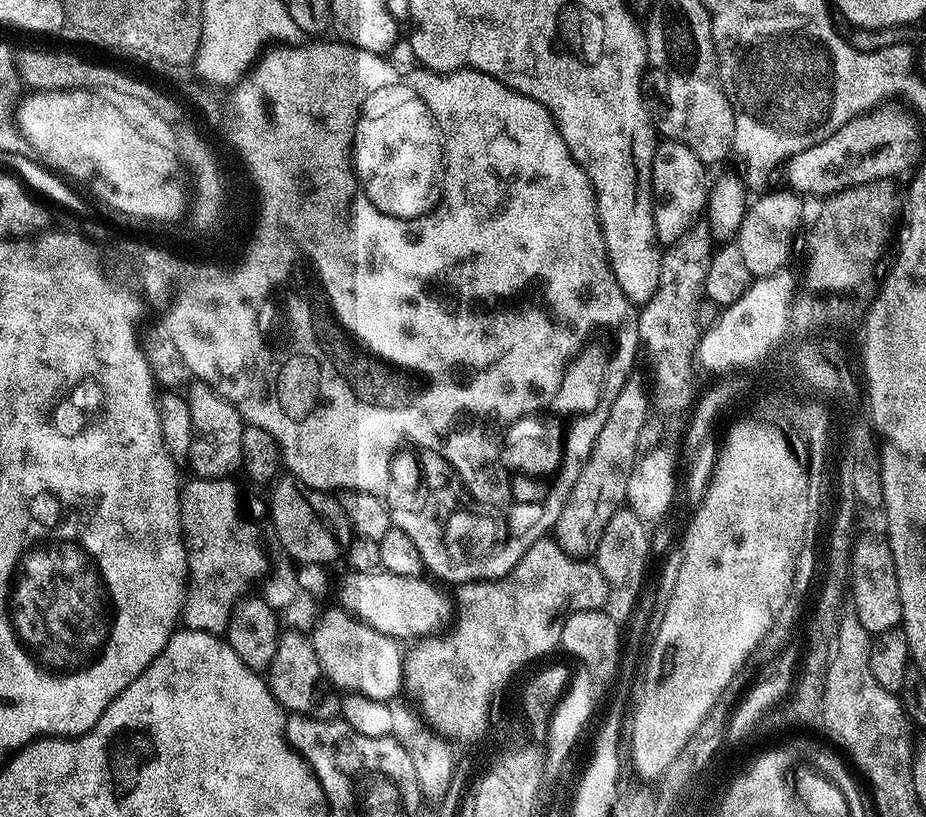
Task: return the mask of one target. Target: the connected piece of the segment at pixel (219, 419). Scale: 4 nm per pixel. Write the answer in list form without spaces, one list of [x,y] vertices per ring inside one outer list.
[[[192,382],[187,385],[186,399],[190,406],[190,418],[194,439],[190,453],[190,465],[197,477],[206,480],[223,480],[243,465],[242,434],[246,427],[240,411],[226,398],[222,398],[208,384]]]

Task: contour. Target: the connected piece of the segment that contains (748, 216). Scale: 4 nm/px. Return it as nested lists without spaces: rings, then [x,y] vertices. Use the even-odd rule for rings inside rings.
[[[783,190],[783,191],[784,192],[765,191],[763,194],[760,194],[760,195],[765,194],[765,196],[760,196],[757,198],[757,200],[755,197],[755,199],[753,199],[751,203],[749,203],[748,209],[746,210],[746,214],[742,218],[742,226],[740,227],[740,233],[737,234],[735,238],[735,243],[739,244],[740,249],[742,250],[742,259],[746,261],[746,267],[749,268],[749,270],[751,270],[753,277],[756,278],[759,278],[761,276],[772,276],[774,273],[781,271],[781,269],[783,269],[785,265],[787,265],[784,263],[787,262],[788,255],[790,255],[792,252],[792,239],[795,238],[796,231],[798,231],[800,228],[800,219],[802,219],[804,216],[804,208],[802,205],[800,205],[801,197],[791,190]]]

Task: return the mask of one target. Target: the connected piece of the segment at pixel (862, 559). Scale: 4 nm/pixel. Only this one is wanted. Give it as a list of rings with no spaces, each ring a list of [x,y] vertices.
[[[880,536],[855,537],[851,552],[850,586],[852,584],[852,604],[854,615],[869,634],[885,632],[901,627],[902,598],[898,590],[898,574],[894,566],[894,554],[887,539]]]

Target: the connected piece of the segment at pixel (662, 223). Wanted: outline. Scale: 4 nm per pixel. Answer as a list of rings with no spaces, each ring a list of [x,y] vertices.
[[[664,140],[657,143],[652,159],[652,190],[656,197],[652,213],[657,241],[661,245],[671,246],[678,242],[705,215],[708,207],[710,187],[709,169],[686,146],[677,140]]]

